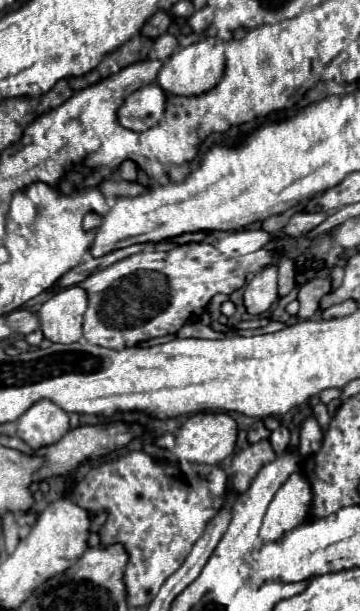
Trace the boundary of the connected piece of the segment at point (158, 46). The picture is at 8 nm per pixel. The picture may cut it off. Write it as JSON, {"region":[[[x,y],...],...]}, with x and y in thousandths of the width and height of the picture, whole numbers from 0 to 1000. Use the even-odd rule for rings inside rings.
{"region":[[[458,54],[453,61],[442,61],[442,64],[431,64],[425,67],[425,77],[419,77],[419,97],[464,97],[464,93],[475,93],[475,87],[486,83],[486,77],[492,77],[492,64],[475,57],[475,54]]]}

